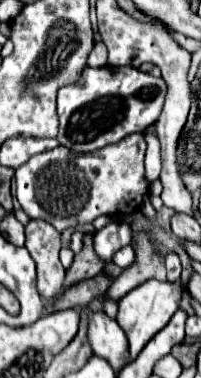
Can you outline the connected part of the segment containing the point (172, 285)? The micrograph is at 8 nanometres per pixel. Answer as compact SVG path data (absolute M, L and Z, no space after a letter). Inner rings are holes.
M148 280L144 284L140 284L138 288L134 288L132 292L128 292L120 302L118 302L118 324L124 328L128 342L130 342L130 360L134 360L140 350L148 344L148 340L158 334L158 330L162 330L168 320L172 318L172 314L178 310L180 306L180 298L182 298L184 286L180 280L176 282L160 282L160 280Z

